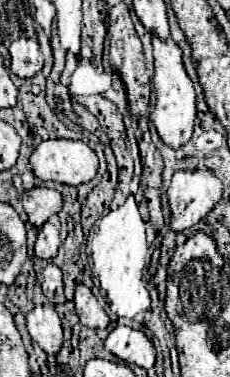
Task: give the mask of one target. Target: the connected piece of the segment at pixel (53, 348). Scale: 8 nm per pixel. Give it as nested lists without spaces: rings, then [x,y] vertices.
[[[34,306],[26,316],[28,334],[46,352],[56,354],[62,346],[62,324],[52,306]]]

